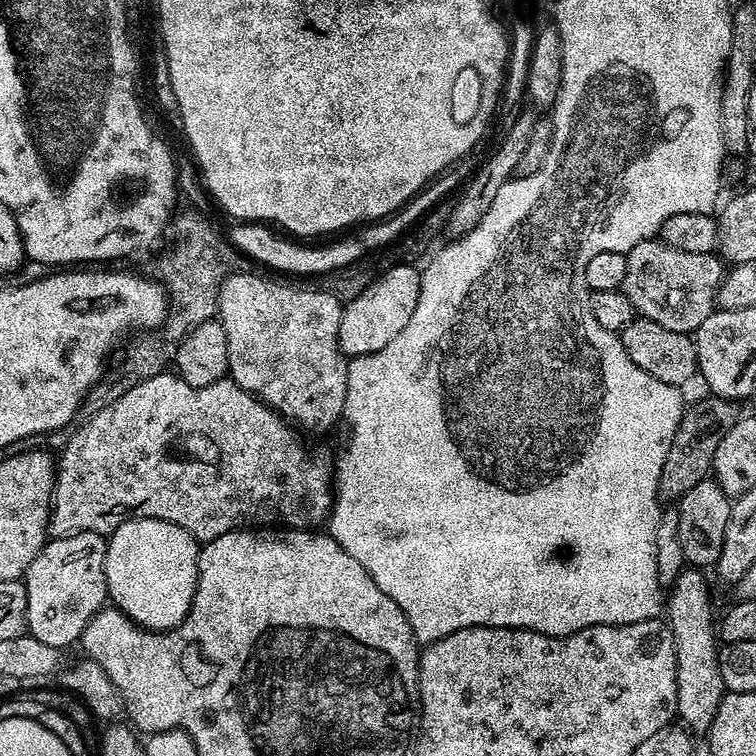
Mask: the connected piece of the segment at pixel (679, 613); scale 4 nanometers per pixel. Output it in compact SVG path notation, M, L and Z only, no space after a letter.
M686 566L676 575L675 582L666 592L666 623L668 629L672 631L676 651L676 677L678 678L676 716L679 723L692 734L707 733L708 727L714 722L714 714L718 714L718 706L726 695L722 682L722 670L718 670L721 650L721 645L718 643L718 624L714 616L712 620L712 600L708 597L708 580L704 575L705 573L697 567Z

